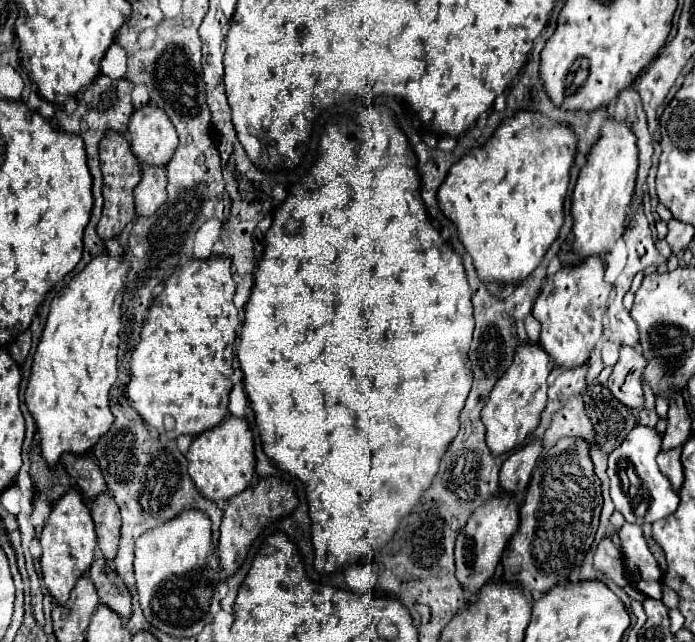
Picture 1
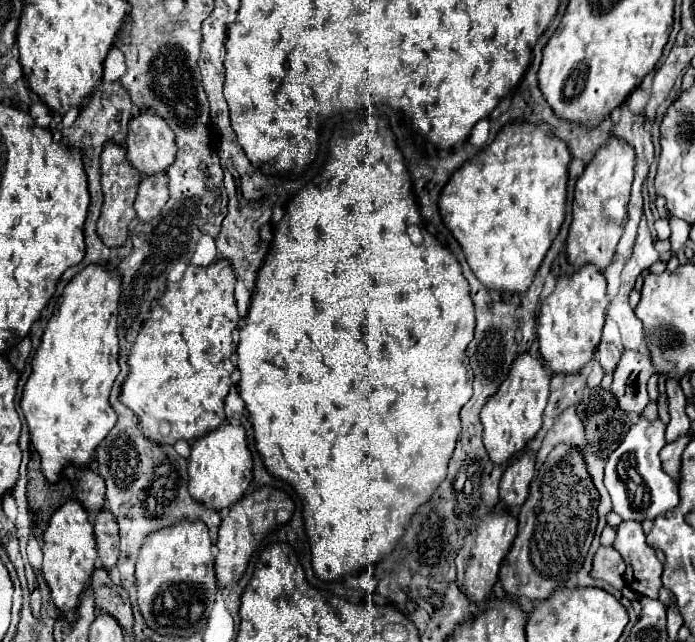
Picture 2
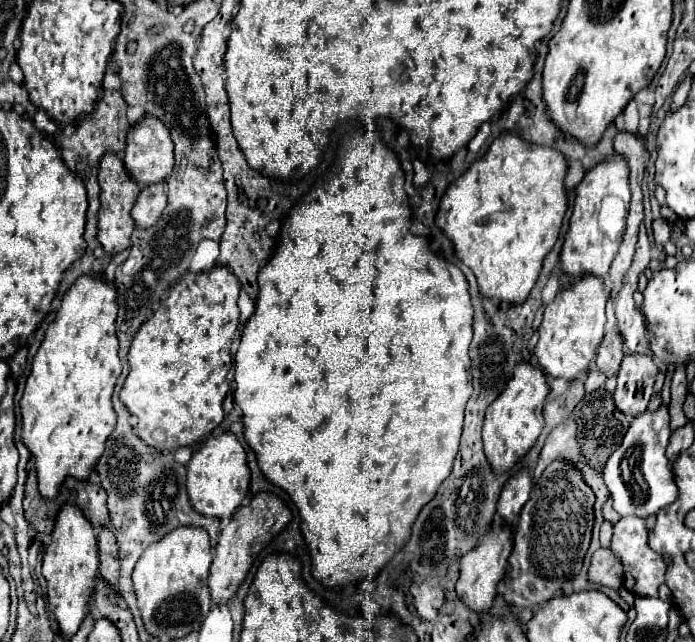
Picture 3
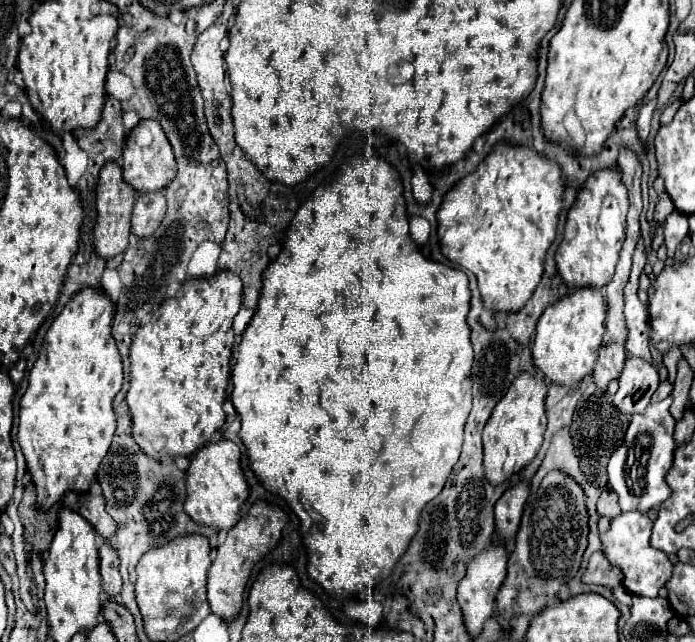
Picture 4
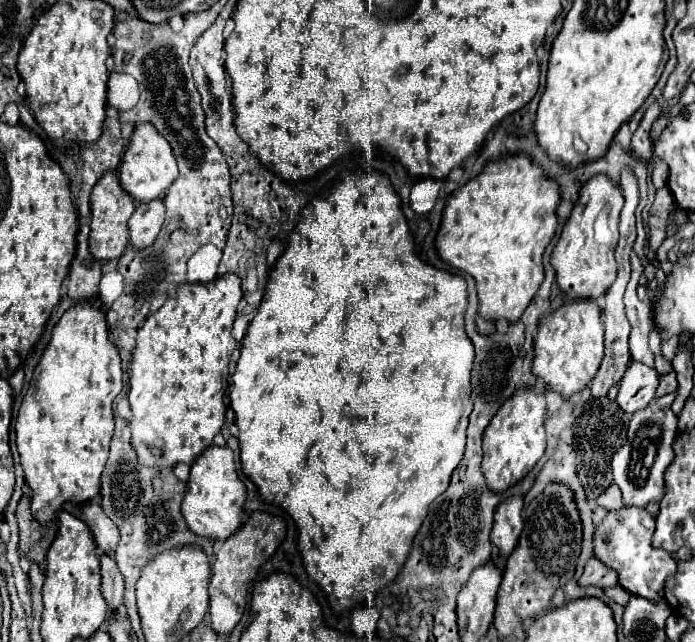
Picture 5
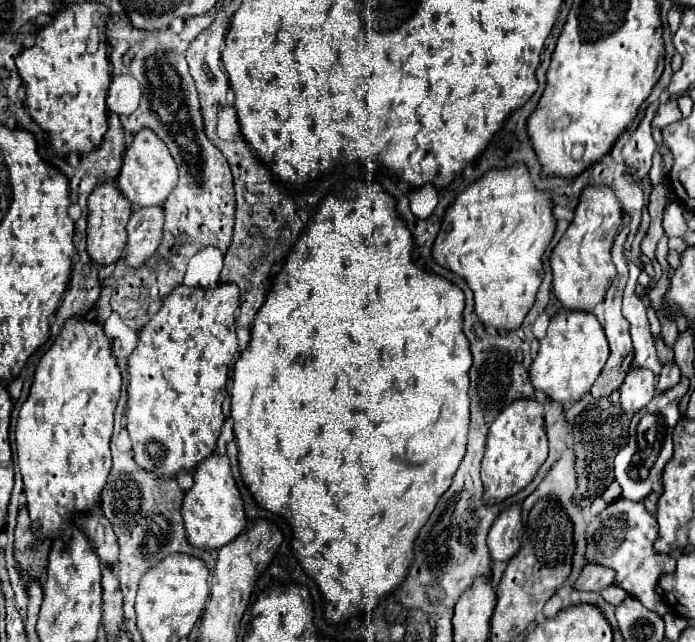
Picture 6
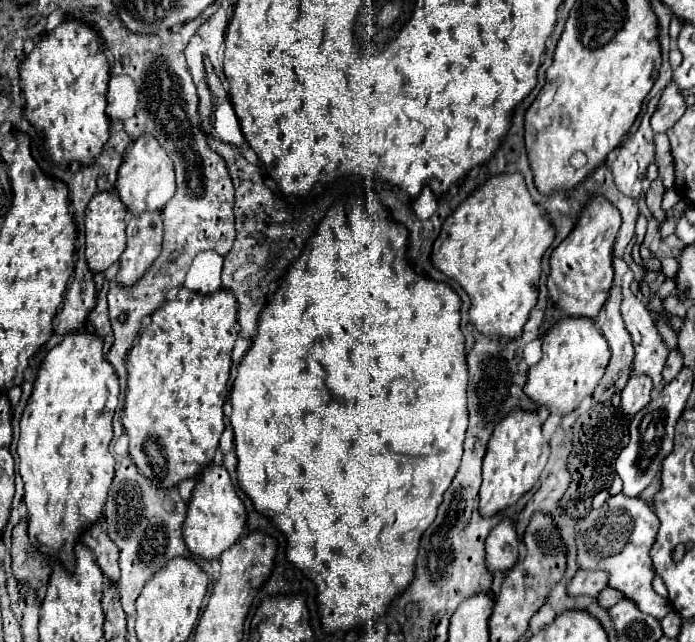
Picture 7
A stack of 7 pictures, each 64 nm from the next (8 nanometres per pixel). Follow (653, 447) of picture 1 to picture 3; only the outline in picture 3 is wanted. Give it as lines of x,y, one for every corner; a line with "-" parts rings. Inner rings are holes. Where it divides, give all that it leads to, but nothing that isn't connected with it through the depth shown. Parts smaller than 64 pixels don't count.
660,406
654,414
640,414
630,424
620,448
612,452
610,460
606,462
604,482
610,490
610,496
614,498
614,510
620,516
648,518
678,498
678,486
664,456
670,438
668,422
668,410
664,406

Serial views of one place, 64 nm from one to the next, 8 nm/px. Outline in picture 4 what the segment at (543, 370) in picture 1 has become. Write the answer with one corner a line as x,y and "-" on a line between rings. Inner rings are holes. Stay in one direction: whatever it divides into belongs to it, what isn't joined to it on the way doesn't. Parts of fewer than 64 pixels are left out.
522,372
508,388
504,398
494,406
492,416
488,418
482,434
484,442
484,462
486,476
492,484
500,484
520,468
524,468
536,454
542,444
542,434
546,430
546,414
544,414
544,398
546,398
544,380

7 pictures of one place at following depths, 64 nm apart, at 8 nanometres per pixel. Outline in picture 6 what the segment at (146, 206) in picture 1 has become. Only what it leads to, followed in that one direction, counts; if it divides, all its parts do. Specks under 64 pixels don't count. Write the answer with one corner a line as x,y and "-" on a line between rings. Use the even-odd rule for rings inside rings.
148,206
136,208
128,222
128,248
126,248
126,262
130,266
142,264
142,260
150,258
162,238
162,224
164,224
164,210
162,206

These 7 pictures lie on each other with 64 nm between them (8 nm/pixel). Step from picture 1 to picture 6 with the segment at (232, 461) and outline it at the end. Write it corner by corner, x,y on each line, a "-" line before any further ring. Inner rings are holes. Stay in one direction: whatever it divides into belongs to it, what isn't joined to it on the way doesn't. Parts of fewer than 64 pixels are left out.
210,454
192,472
194,484
182,502
182,518
188,542
200,548
220,548
234,540
246,528
246,514
240,490
232,478
230,458
226,454

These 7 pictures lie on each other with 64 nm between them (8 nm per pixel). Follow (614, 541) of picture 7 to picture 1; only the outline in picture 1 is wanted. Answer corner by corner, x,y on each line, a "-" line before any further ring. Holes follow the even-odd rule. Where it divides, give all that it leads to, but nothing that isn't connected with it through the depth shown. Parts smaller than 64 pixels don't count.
624,524
618,530
624,554
624,568
628,582
648,598
660,598
662,572
644,540
638,524

